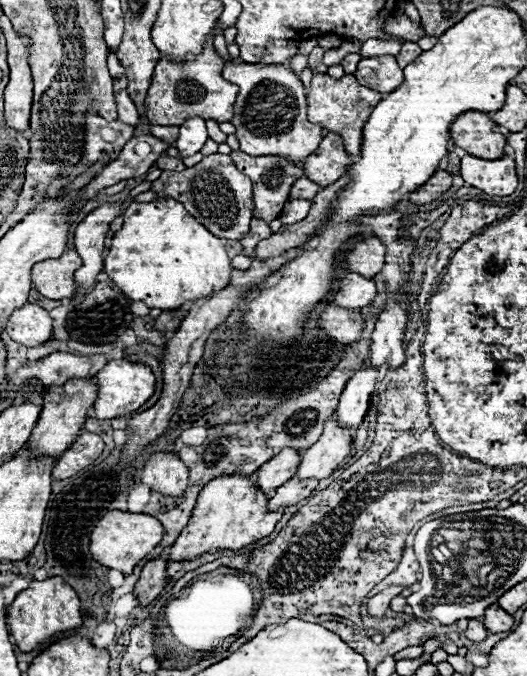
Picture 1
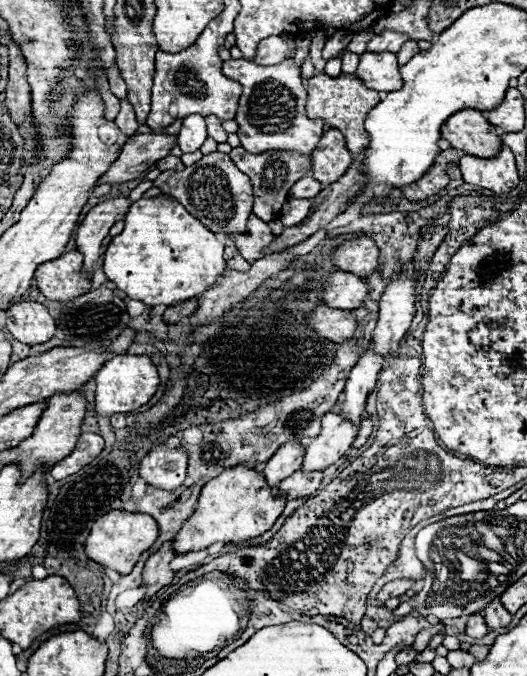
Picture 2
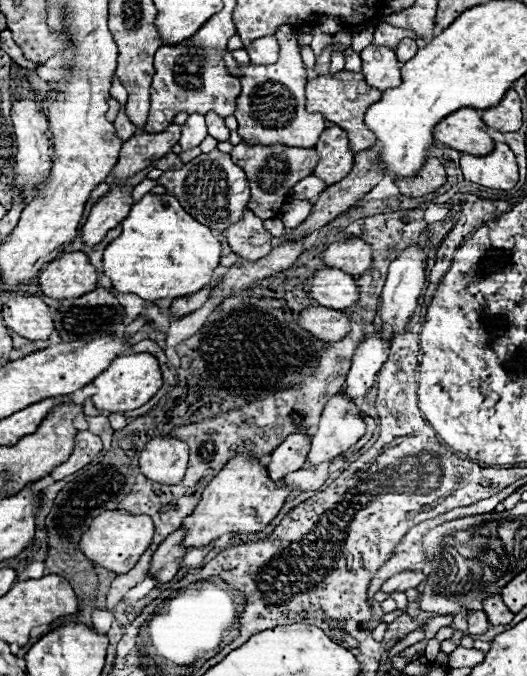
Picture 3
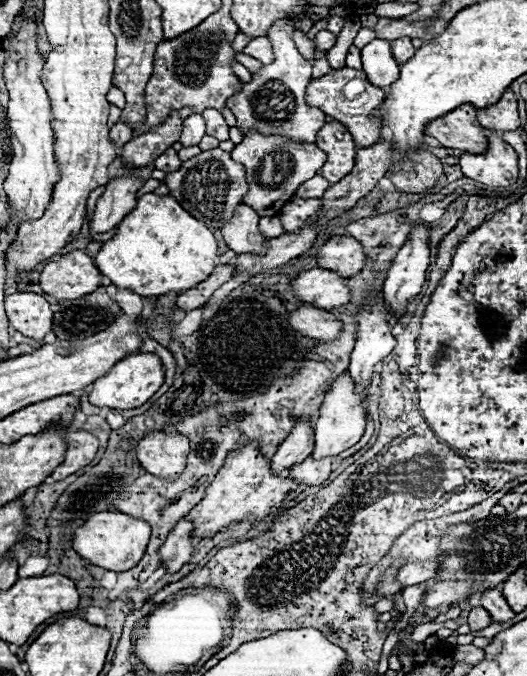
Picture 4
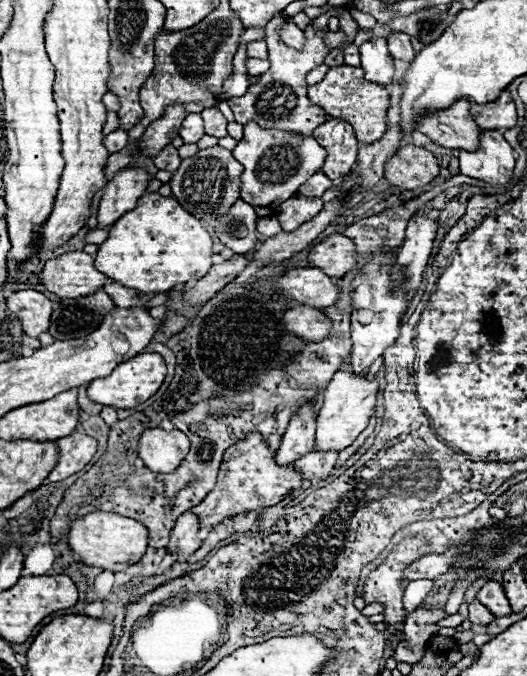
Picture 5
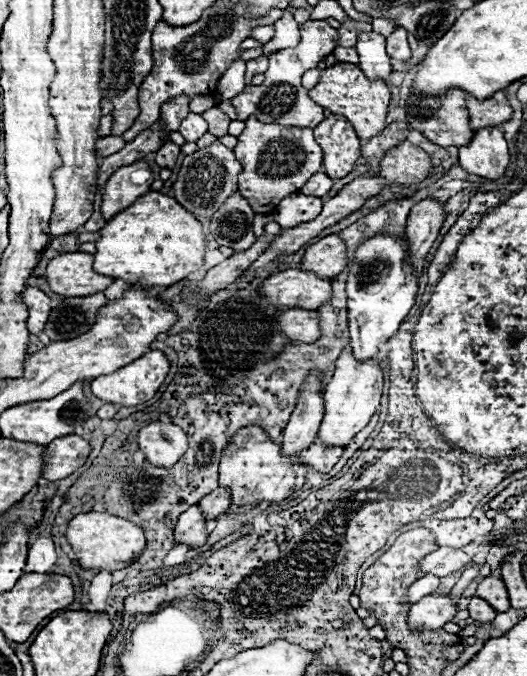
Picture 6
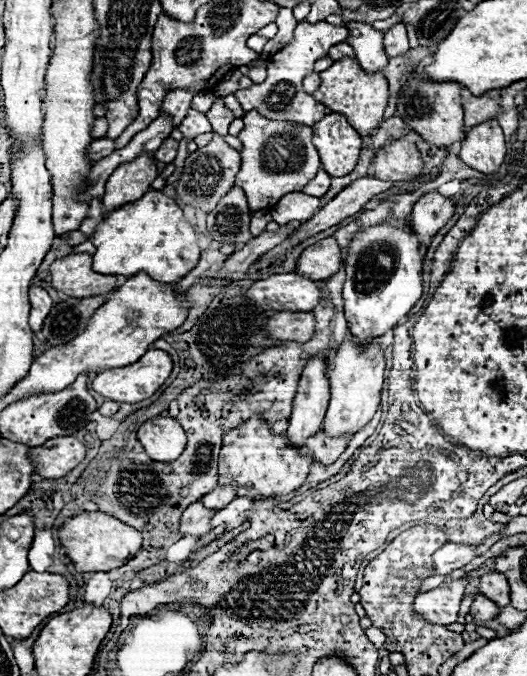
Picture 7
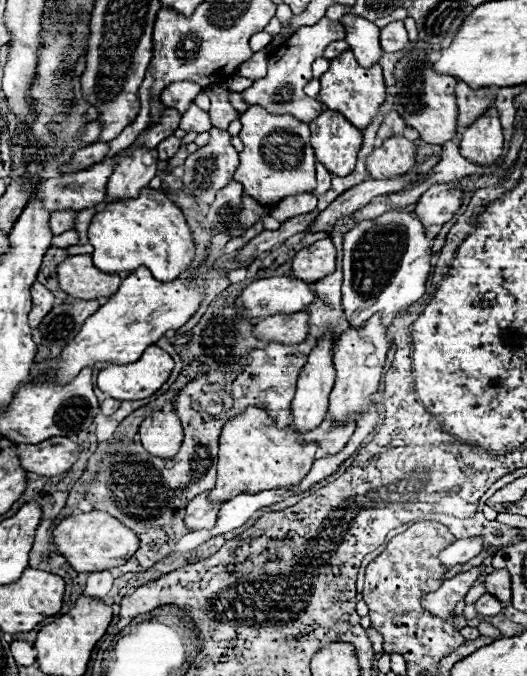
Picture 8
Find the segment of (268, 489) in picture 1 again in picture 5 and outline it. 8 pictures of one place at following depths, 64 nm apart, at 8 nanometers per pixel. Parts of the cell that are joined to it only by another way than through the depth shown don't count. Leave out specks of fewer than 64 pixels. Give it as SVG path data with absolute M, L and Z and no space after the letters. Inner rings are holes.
M304 404L300 412L292 418L288 424L288 430L282 438L282 446L276 452L276 464L288 466L296 462L300 456L312 452L314 448L314 430L316 430L316 418L314 418L314 404Z

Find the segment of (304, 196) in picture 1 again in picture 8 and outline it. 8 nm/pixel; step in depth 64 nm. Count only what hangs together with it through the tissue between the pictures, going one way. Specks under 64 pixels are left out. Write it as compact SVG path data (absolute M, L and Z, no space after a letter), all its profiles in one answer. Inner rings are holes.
M318 162L316 164L316 190L312 194L320 196L320 194L328 192L330 190L330 180L332 180L332 174Z

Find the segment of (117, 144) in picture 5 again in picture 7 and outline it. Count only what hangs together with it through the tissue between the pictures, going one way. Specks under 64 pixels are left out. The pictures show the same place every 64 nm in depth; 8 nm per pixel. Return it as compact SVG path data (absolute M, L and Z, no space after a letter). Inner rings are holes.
M98 138L96 142L90 144L88 156L90 156L92 162L96 162L96 160L102 160L104 156L110 156L114 150L116 150L114 148L114 140L110 140L110 138Z

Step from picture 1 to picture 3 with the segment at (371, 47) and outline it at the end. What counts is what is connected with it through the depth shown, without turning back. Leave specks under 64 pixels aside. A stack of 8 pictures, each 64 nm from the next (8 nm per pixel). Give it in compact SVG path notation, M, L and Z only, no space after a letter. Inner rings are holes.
M380 24L374 32L374 46L388 46L392 50L396 50L396 44L400 44L402 38L416 38L414 32L404 30L404 28L394 28L390 24Z

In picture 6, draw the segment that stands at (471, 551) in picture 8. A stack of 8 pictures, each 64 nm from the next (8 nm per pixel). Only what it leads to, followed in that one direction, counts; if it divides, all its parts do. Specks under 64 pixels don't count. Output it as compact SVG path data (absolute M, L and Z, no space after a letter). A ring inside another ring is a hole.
M438 548L436 552L428 554L420 562L420 570L424 574L434 574L434 576L442 578L442 576L448 576L448 574L464 568L470 560L472 560L472 556L464 554L460 548Z

